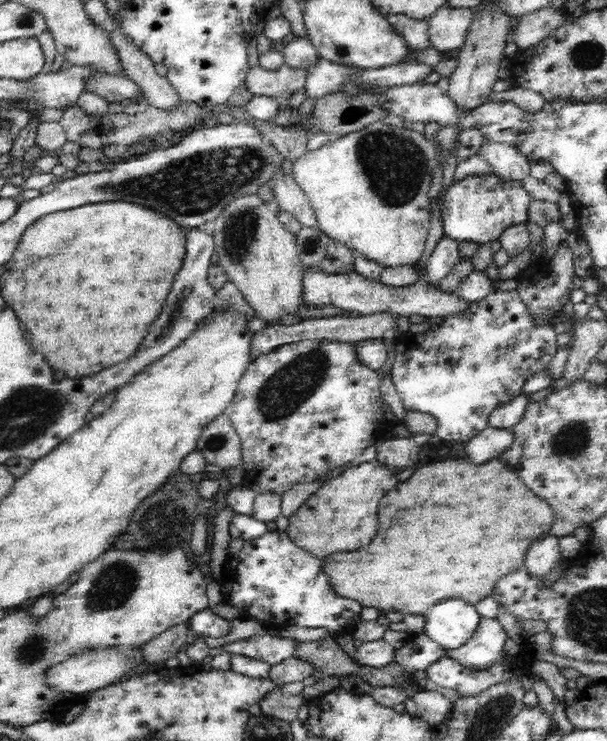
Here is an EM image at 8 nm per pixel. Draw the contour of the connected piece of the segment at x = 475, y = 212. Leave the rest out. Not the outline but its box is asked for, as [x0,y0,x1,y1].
[443,173,532,245]

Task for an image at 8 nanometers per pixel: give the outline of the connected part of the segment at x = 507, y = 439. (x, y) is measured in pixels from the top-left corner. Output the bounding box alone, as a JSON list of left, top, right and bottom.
[465,428,513,464]

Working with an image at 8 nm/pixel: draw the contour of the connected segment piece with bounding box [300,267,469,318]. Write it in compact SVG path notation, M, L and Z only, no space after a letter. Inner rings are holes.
M306 267L304 278L301 279L301 298L308 306L322 308L322 306L336 306L350 312L360 312L360 315L380 314L381 311L390 310L392 314L409 317L411 314L421 314L426 317L448 317L460 314L468 308L469 302L454 293L440 291L437 285L429 283L425 278L418 279L412 284L403 287L393 287L382 284L380 281L366 280L360 273L326 274L324 271Z

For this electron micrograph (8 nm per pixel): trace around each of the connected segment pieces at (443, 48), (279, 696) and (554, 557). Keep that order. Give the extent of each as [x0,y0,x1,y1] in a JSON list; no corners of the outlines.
[[426,6,473,53],[258,686,306,723],[524,534,562,578]]

